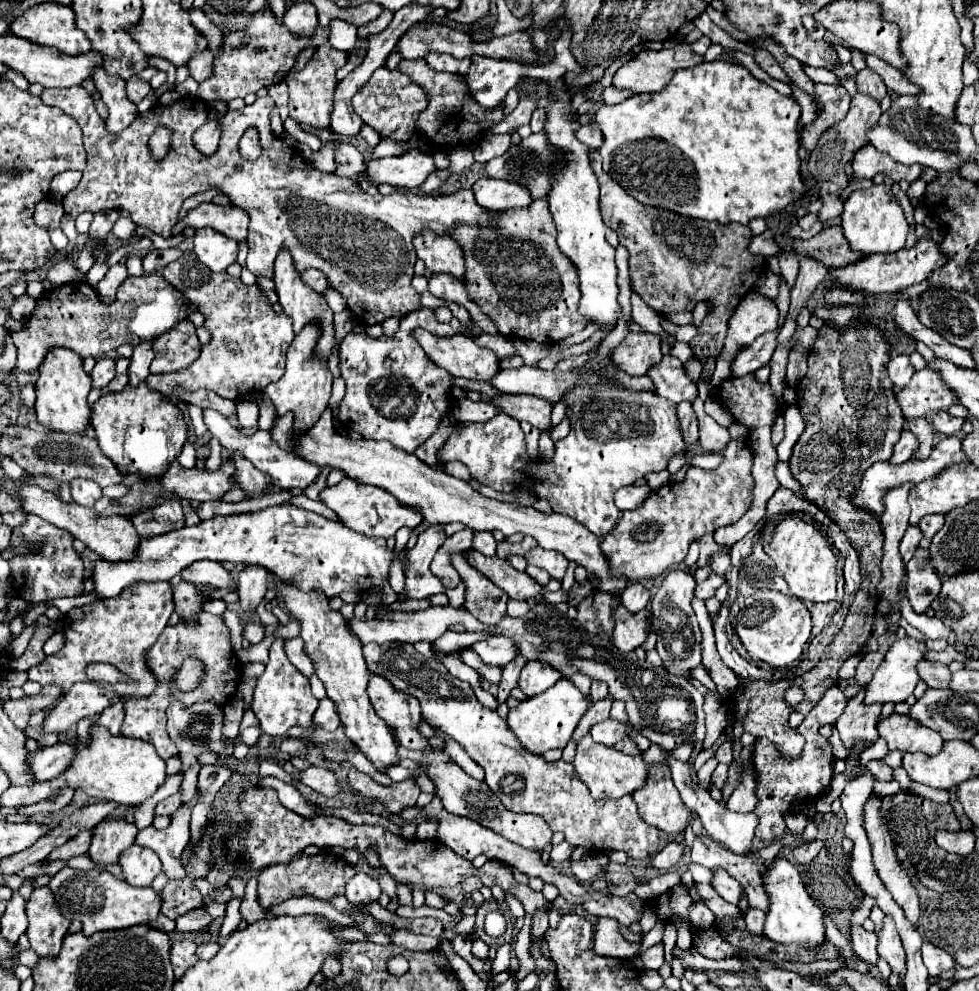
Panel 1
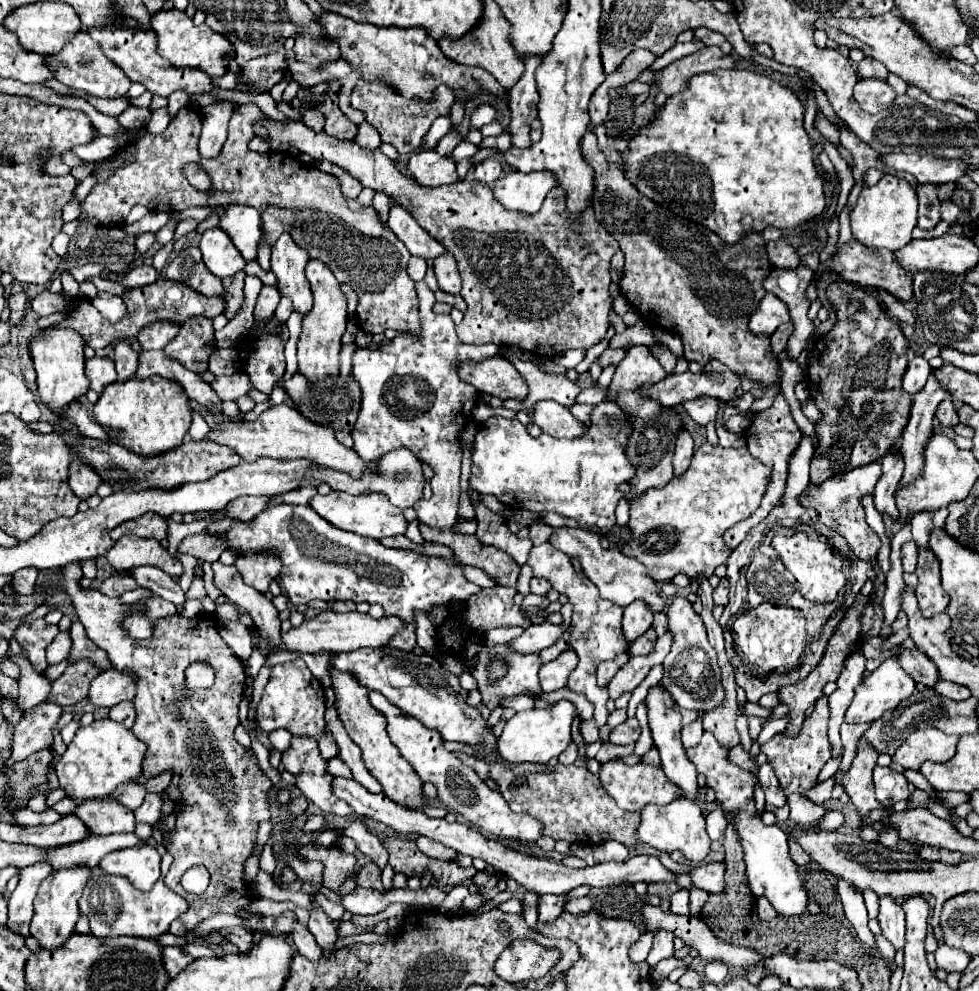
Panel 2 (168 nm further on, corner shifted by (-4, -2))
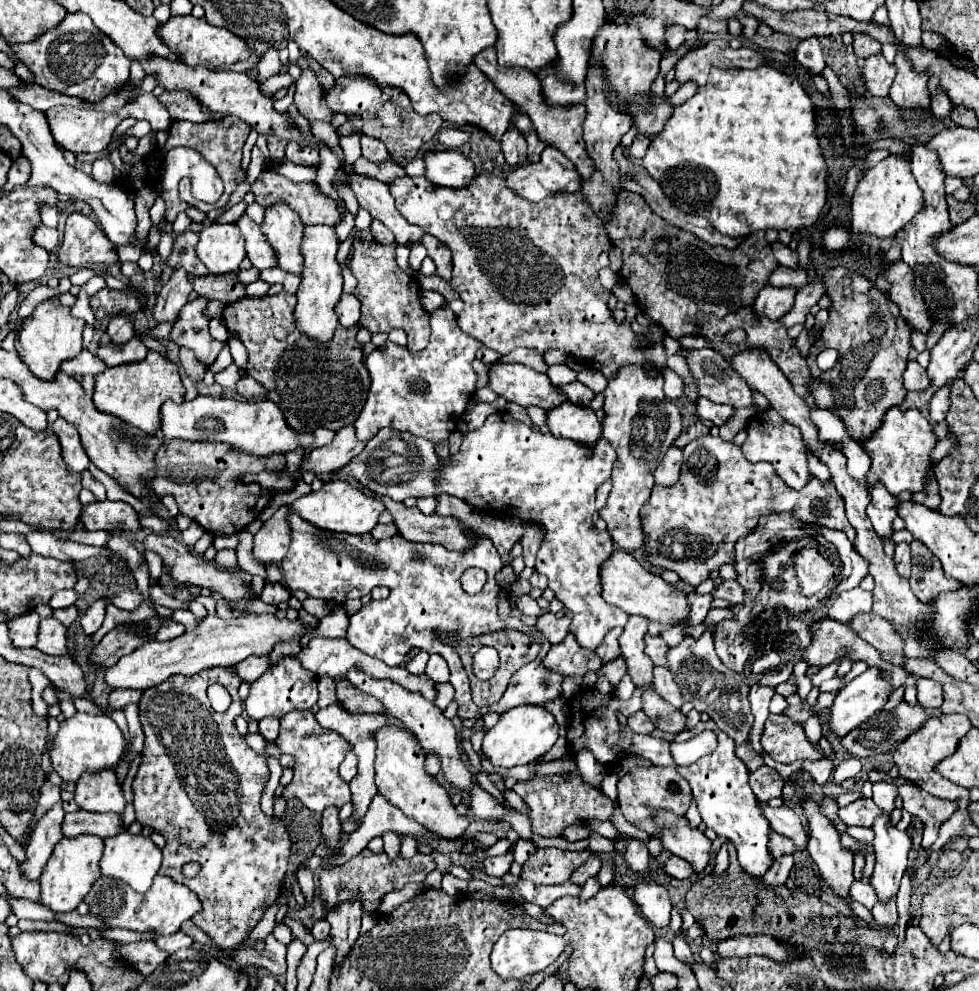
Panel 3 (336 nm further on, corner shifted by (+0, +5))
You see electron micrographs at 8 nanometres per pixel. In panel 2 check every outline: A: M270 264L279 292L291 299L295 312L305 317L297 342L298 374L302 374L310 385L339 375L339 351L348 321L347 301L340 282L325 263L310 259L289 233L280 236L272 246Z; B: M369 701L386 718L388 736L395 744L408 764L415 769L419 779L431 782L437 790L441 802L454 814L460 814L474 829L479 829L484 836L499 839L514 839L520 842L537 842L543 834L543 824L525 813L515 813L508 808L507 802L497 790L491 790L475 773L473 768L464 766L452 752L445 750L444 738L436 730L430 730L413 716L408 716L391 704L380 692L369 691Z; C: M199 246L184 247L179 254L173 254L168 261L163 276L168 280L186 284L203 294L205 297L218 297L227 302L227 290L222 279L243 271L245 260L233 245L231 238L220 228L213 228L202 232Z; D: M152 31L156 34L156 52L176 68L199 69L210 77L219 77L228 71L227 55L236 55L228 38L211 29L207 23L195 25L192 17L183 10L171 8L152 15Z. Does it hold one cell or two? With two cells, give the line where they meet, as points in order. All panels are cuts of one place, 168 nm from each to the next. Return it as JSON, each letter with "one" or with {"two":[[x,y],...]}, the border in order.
{"A":{"two":[[310,259],[305,267],[305,276],[312,293],[312,304],[306,317]]},"B":"one","C":{"two":[[198,246],[204,265],[215,275],[222,278]]},"D":"one"}

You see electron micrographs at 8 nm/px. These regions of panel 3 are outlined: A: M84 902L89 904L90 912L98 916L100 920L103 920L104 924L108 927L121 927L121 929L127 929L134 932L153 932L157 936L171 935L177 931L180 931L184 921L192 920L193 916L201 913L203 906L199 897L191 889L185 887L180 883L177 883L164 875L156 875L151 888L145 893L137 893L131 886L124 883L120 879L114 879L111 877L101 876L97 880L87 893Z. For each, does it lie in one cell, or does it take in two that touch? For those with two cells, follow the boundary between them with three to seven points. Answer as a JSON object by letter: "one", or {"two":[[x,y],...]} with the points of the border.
{"A":"one"}

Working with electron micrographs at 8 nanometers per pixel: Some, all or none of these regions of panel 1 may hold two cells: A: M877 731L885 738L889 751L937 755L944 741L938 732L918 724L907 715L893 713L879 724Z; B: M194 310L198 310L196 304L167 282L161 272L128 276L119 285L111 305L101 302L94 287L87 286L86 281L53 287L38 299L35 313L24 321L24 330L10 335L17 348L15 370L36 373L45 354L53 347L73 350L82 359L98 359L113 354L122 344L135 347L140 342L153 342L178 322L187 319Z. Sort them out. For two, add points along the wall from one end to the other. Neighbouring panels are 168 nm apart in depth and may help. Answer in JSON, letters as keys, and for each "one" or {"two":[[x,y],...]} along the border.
{"A":"one","B":"one"}

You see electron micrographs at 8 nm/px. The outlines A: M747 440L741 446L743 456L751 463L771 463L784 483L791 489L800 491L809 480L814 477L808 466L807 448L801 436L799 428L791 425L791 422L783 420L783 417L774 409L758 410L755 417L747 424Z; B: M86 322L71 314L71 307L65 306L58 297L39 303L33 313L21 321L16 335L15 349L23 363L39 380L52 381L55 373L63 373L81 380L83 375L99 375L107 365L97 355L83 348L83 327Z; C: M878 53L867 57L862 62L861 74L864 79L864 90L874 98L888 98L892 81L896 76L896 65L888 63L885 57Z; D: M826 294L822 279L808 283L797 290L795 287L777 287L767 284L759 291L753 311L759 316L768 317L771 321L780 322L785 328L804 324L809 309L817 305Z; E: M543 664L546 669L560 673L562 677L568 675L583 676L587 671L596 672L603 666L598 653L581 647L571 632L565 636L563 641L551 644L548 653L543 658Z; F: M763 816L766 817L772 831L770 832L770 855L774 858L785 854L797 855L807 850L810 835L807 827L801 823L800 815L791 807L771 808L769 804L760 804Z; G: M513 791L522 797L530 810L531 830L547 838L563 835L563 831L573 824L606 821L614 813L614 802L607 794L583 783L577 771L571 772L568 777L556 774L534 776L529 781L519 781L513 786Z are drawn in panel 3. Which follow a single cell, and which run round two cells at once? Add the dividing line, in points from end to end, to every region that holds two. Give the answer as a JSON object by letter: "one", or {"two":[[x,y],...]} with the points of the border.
{"A":"one","B":{"two":[[83,350],[65,360],[59,366],[60,369]]},"C":"one","D":{"two":[[798,290],[792,307],[780,321]]},"E":"one","F":{"two":[[772,831],[774,830],[786,836],[798,851]]},"G":"one"}

